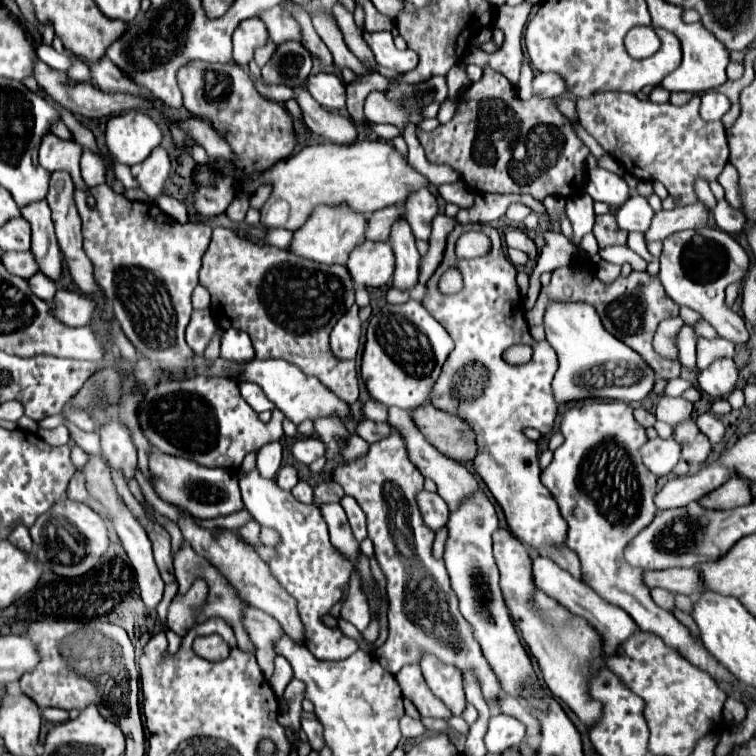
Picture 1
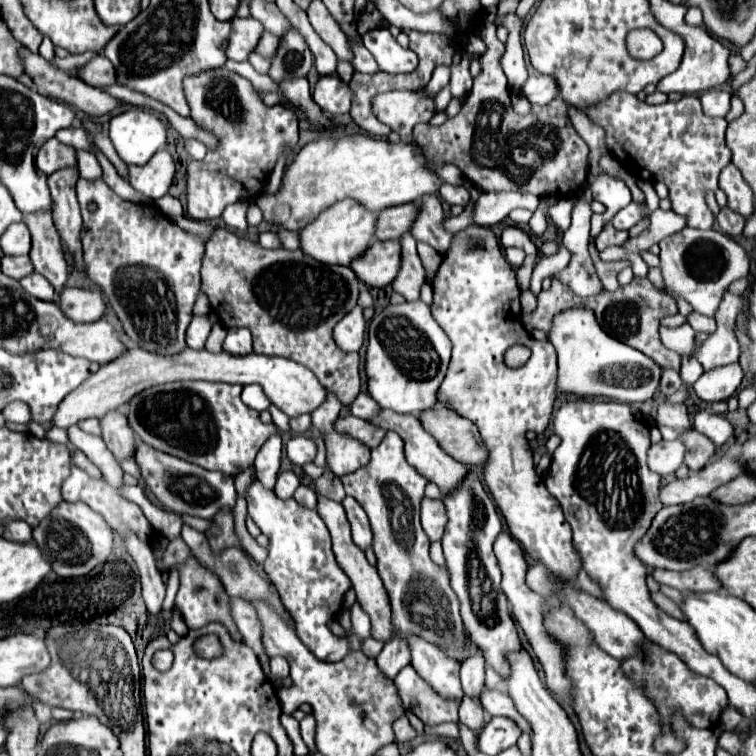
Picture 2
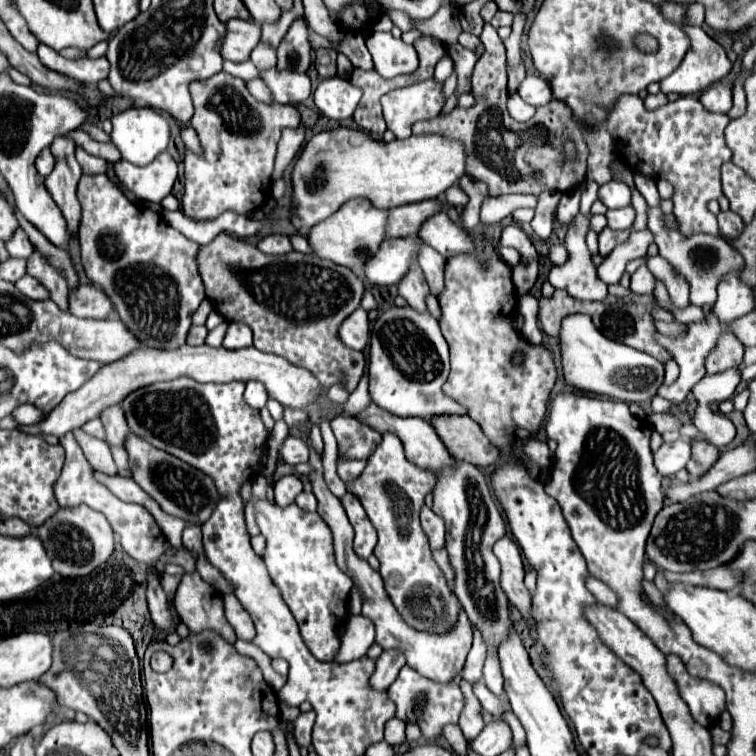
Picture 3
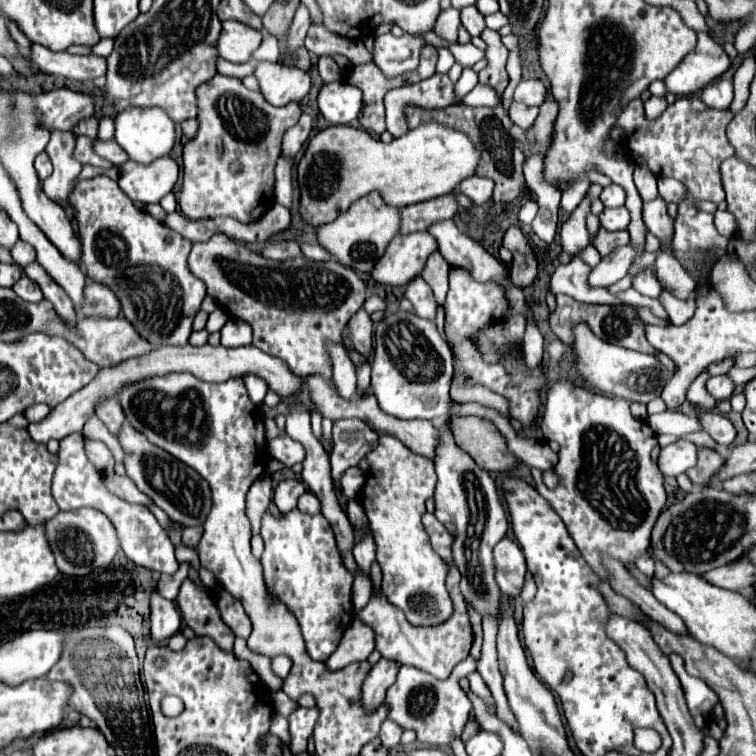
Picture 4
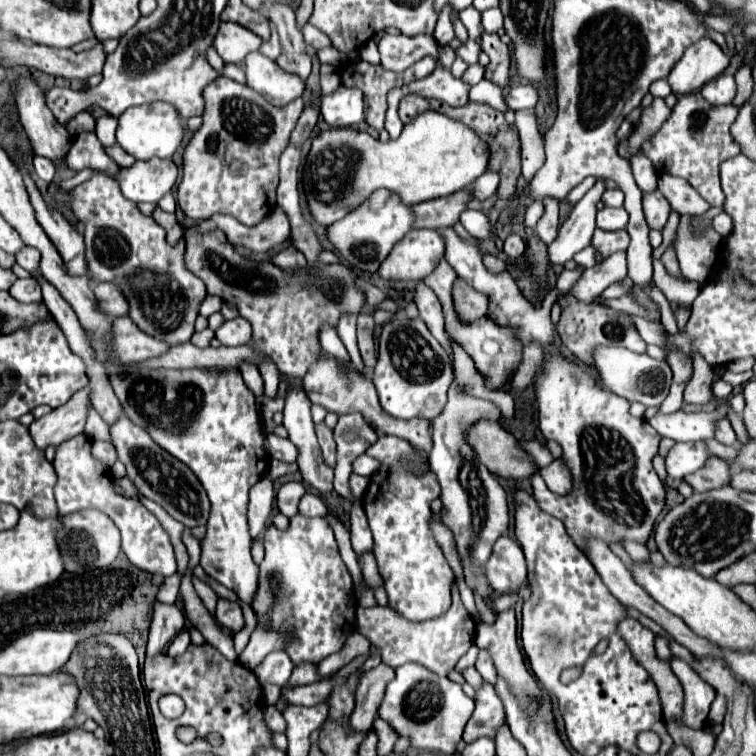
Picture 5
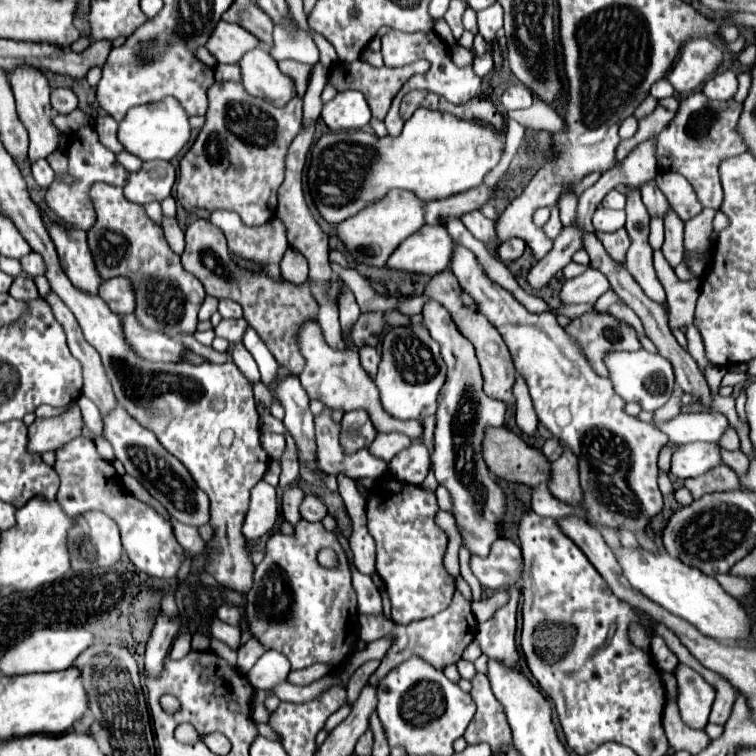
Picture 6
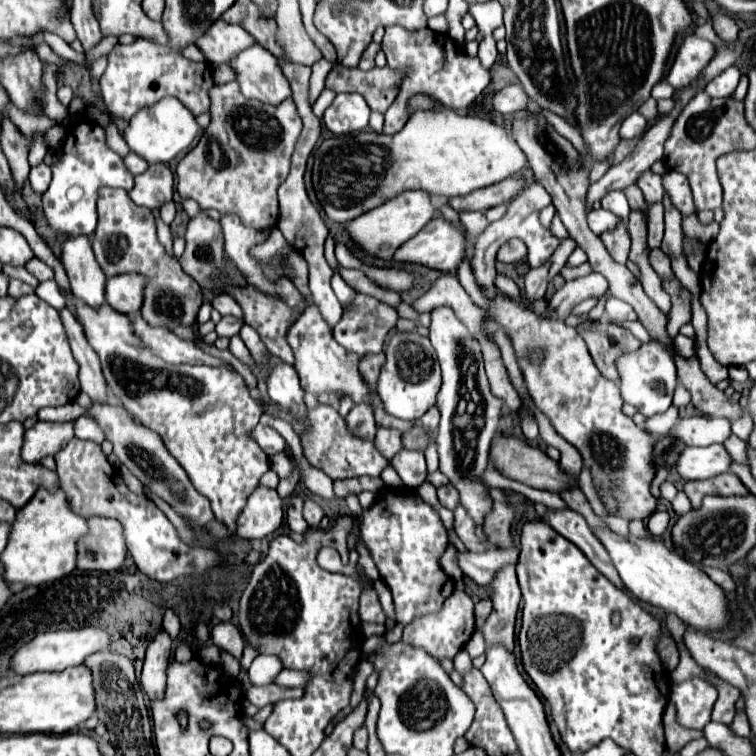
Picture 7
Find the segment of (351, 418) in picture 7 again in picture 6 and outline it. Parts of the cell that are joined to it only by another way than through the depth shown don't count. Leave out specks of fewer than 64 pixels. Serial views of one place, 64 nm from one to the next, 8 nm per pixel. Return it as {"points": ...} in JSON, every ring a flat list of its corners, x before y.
{"points":[[364,410,346,412,340,420,340,444,342,450,352,454,364,446,370,446,376,438,376,430]]}

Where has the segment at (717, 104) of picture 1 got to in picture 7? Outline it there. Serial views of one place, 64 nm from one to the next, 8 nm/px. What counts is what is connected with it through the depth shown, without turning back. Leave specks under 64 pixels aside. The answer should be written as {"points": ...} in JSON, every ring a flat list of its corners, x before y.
{"points":[[730,66,726,68,724,72,720,72,716,78,712,78,708,84,706,84,706,92,712,96,712,98,728,98,734,94,736,86,738,86,738,80,740,80,740,70,736,66]]}

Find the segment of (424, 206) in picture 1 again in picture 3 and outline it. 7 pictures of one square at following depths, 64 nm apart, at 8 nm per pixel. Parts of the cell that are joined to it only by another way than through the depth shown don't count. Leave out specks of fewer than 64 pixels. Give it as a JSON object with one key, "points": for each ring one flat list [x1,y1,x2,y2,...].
{"points":[[440,212,438,216,432,216,430,220,426,220,426,224,422,224,416,236,424,244,438,250,444,258,452,258,462,252,476,254,474,244,470,242,466,232,462,228,456,228,456,224,448,218,446,212]]}

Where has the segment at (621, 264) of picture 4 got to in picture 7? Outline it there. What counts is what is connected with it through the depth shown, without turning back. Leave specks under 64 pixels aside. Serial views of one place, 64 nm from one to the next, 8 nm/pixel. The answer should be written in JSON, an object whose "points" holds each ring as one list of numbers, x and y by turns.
{"points":[[590,272,588,276,582,276,582,278,576,278,576,280,570,280,566,282,552,298,550,298,550,308,552,312,546,314,548,318,558,318,558,320,564,320,570,310,580,304,582,300,588,300,592,296,602,296,608,292,608,284,606,284,606,278,598,272]]}

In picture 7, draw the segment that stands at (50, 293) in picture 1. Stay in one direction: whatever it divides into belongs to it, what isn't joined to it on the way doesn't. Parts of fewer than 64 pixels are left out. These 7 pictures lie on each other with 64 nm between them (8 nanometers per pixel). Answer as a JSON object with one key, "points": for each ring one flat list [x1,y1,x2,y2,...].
{"points":[[10,280,10,290,8,294,12,298,22,298,22,296,28,296,28,294,34,294,34,288,26,282,20,282,20,280]]}

